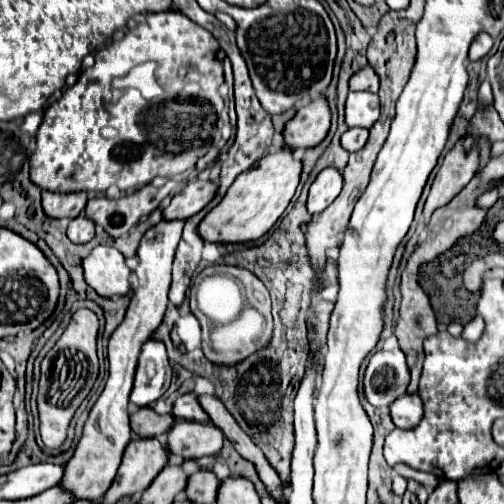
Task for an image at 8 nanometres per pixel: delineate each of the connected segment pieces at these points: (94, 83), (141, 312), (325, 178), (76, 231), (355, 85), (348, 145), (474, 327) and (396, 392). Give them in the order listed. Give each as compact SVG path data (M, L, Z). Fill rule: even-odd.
M165 11L165 13L149 13L145 23L141 23L141 25L129 29L123 39L113 41L107 49L101 49L101 51L95 55L95 65L89 67L89 69L85 69L85 71L79 75L77 83L75 83L73 87L69 87L69 89L61 95L59 101L51 103L51 105L45 109L43 123L41 123L41 127L39 127L39 131L37 131L37 137L35 137L35 139L37 139L37 149L35 149L35 153L31 155L31 161L29 161L29 167L31 167L31 181L33 181L37 187L47 189L47 191L53 191L53 193L75 193L75 191L95 191L95 193L101 193L101 191L105 191L105 189L111 187L111 185L117 185L121 191L125 191L125 189L129 189L129 187L147 185L147 183L149 183L153 177L157 177L157 175L161 175L161 177L173 177L173 175L177 175L177 173L183 173L183 171L195 167L195 163L197 163L215 143L221 141L221 129L223 129L223 119L221 119L221 113L223 113L223 99L221 99L221 95L217 93L217 87L223 83L223 67L221 67L221 63L215 59L215 51L217 51L217 49L219 49L219 45L217 45L215 37L213 37L209 31L201 29L197 23L193 23L189 17L185 17L185 15L181 15L181 13L169 13L169 11ZM147 61L155 61L155 63L159 65L155 75L157 75L157 83L163 87L165 95L159 97L159 99L147 101L147 99L141 97L139 91L127 89L125 95L119 97L119 101L113 101L113 93L111 93L113 87L111 87L111 81L113 81L117 75L125 75L125 73L127 73L129 69L133 69L135 65L141 65L141 63L147 63Z
M161 219L153 225L141 239L137 249L139 265L135 275L139 279L139 287L131 297L127 307L125 319L109 337L109 379L105 383L103 393L95 401L93 409L83 427L83 437L79 439L73 457L65 465L65 475L61 479L63 487L73 491L77 499L103 499L105 491L111 487L117 469L121 465L123 451L131 441L131 427L129 427L129 393L133 389L133 377L137 369L137 359L141 347L151 339L155 329L161 325L165 309L167 309L167 293L171 285L171 263L175 257L177 243L181 239L185 221L183 219Z
M335 167L323 169L309 187L307 211L311 215L325 211L337 199L337 195L341 193L341 185L343 185L343 177Z
M79 215L79 217L71 219L69 229L67 229L67 237L73 243L87 243L95 237L95 223L91 219L87 219L85 215Z
M371 67L359 69L359 71L349 79L349 89L351 89L351 91L371 91L371 93L377 93L377 91L379 91L377 73L375 73Z
M353 127L349 131L343 133L341 137L341 145L347 149L347 151L359 151L363 149L363 145L367 143L367 137L369 137L369 129L361 129L361 127Z
M477 315L473 321L469 321L465 327L463 327L463 333L461 333L461 337L465 339L465 341L477 341L479 337L481 337L481 333L483 333L483 327L485 327L485 323L483 323L483 319Z
M401 349L377 351L365 371L365 395L375 407L389 407L407 391L409 367Z

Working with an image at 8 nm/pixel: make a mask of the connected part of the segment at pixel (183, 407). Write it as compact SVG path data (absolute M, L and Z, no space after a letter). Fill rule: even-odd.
M185 393L181 397L177 397L175 405L173 405L173 415L179 419L191 419L191 421L199 421L199 423L205 423L209 417L205 415L203 407L199 405L199 399L195 393Z

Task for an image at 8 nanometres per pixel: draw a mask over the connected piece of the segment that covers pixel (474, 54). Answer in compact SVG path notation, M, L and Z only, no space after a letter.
M487 33L477 35L475 41L471 43L469 59L471 59L471 61L479 61L479 59L483 59L483 57L491 51L491 47L493 47L493 39L491 39L491 35L487 35Z

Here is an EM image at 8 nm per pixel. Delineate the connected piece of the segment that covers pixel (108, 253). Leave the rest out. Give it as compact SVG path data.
M107 245L95 247L81 263L85 283L95 289L101 297L127 295L131 291L129 275L131 271L125 265L125 257Z

